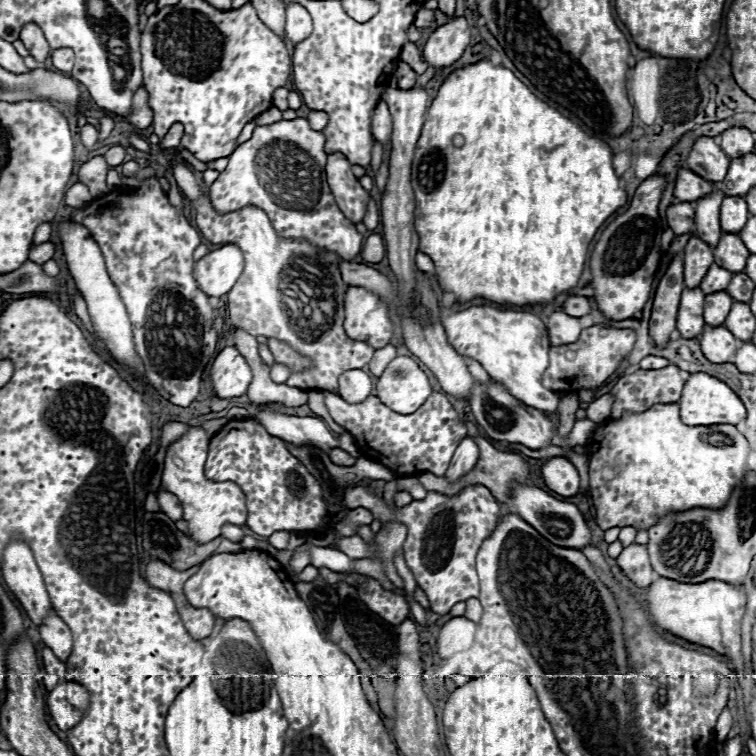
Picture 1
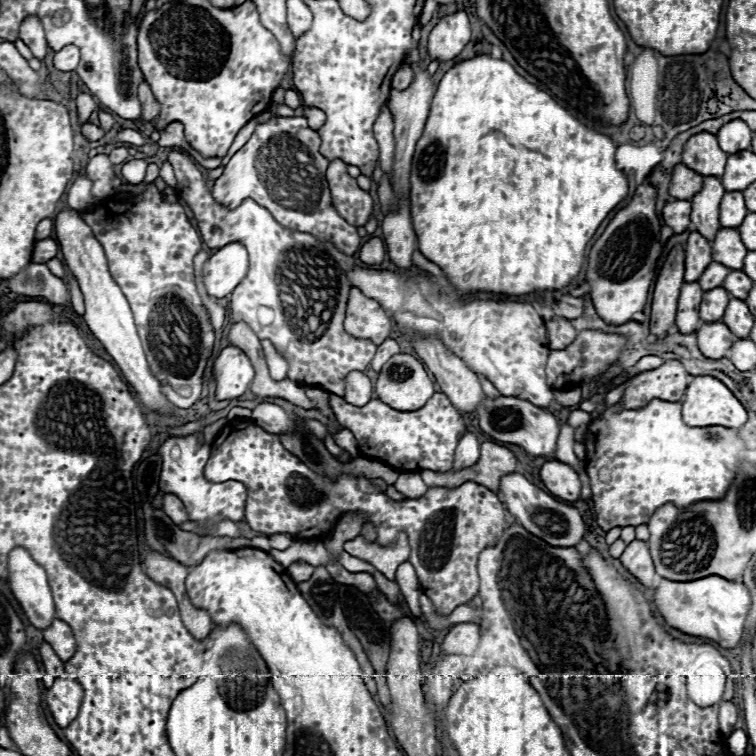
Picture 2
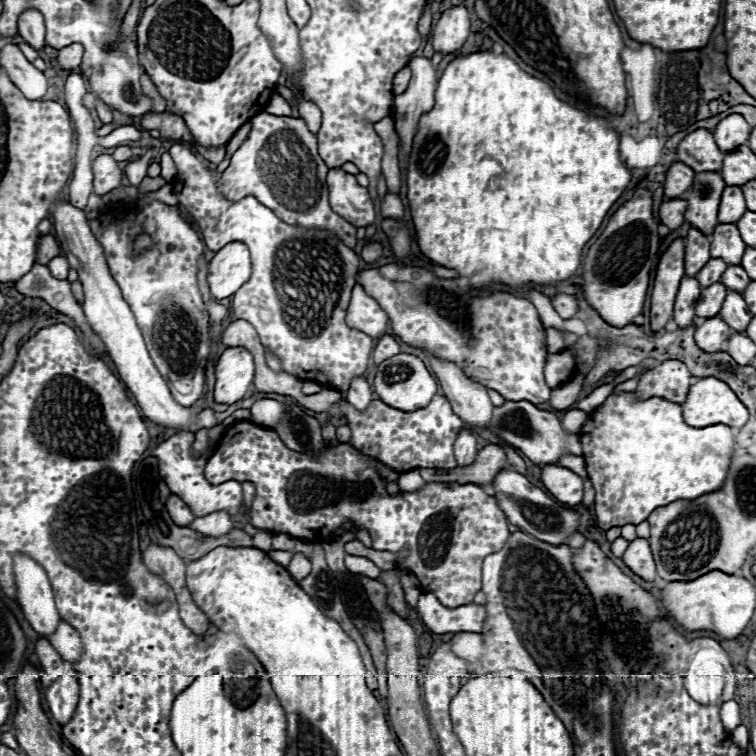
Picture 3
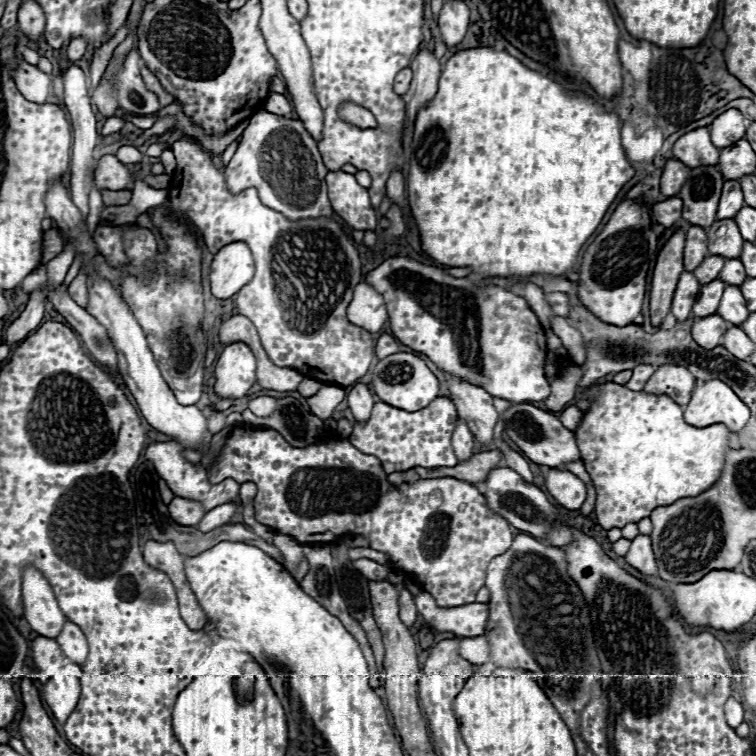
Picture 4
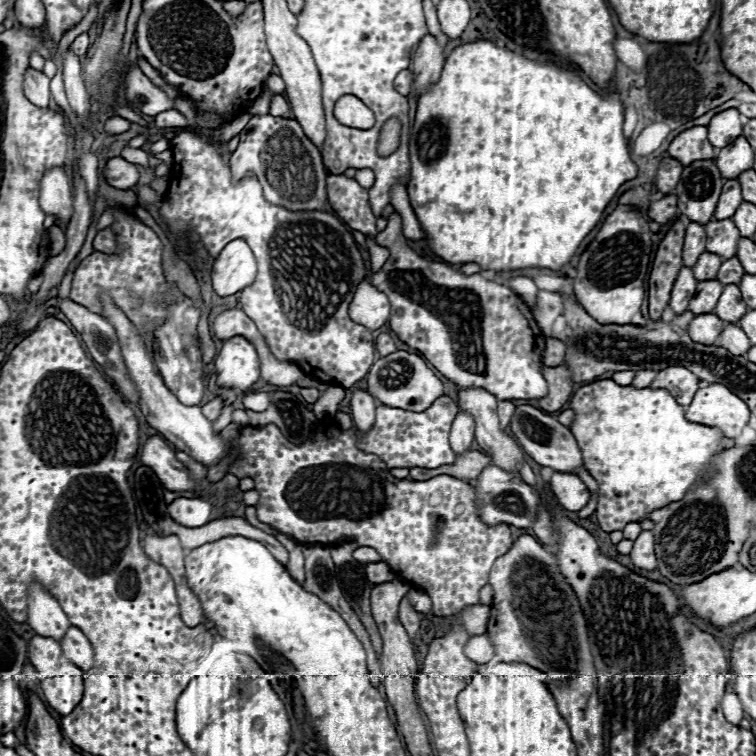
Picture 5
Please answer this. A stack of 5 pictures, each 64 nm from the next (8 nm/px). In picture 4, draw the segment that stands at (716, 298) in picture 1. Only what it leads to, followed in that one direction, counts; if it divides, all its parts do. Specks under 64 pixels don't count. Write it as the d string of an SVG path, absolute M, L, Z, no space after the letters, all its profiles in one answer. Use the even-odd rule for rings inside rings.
M714 280L712 284L704 284L700 288L700 294L692 306L692 312L694 316L698 318L704 318L704 316L710 316L716 312L718 304L720 304L720 298L722 298L722 292L724 292L726 284L720 282L720 280Z

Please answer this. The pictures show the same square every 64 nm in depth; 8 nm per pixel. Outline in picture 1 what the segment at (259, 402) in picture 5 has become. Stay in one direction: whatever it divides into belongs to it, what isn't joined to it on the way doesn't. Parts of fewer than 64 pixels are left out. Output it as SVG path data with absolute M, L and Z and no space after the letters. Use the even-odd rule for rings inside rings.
M264 406L256 416L260 424L272 434L282 438L284 442L302 446L312 444L328 452L336 446L336 436L328 430L328 426L320 418L310 416L288 416L280 410L274 410L272 406Z

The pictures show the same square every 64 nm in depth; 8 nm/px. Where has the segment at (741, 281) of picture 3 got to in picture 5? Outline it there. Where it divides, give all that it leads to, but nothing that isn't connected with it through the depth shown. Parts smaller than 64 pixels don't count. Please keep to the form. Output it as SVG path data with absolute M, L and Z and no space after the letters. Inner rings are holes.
M728 258L720 266L716 280L720 280L722 284L738 284L742 280L742 276L744 276L744 268L740 266L740 262L736 258Z

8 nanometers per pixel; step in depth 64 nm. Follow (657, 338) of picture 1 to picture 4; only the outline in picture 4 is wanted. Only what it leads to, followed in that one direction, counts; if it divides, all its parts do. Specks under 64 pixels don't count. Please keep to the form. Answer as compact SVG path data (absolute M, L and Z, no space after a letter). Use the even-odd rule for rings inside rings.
M678 228L668 242L662 246L650 282L650 316L652 326L660 326L664 316L670 312L672 296L680 274L684 272L682 252L684 252L684 228Z

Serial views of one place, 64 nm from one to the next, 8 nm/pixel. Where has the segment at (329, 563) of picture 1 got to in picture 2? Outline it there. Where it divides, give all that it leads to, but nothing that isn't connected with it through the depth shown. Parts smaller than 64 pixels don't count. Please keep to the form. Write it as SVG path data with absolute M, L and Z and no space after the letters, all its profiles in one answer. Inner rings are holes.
M296 541L290 546L290 548L280 551L271 549L268 552L278 564L282 564L284 568L288 568L292 562L297 560L304 560L312 566L318 566L318 564L326 564L330 560L326 548L322 542L303 542ZM342 552L340 556L338 556L338 562L348 570L348 572L368 572L368 574L372 574L372 572L376 572L374 570L374 566L372 564L368 564L366 560L360 560L360 558L354 558L354 556L350 556L350 554L346 554L346 552Z

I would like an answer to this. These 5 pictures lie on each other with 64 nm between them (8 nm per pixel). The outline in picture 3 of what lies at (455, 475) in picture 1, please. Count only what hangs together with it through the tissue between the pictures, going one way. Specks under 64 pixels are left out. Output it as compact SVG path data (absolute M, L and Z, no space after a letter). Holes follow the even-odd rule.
M462 428L456 436L456 444L454 444L454 456L458 466L468 466L474 462L476 458L476 438L468 428Z

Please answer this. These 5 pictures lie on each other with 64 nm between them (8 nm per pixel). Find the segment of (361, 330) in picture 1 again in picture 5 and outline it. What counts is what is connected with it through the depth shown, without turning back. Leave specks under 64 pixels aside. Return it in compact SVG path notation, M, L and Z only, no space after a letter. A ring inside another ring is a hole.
M362 282L354 294L350 304L350 318L370 330L378 330L388 322L390 316L390 302L388 298L378 292L372 284Z

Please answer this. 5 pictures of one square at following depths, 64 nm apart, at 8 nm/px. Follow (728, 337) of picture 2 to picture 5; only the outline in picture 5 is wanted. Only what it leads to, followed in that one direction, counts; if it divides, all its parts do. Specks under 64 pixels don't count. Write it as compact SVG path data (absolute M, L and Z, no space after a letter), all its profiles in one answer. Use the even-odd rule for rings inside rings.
M704 314L704 316L694 316L694 320L688 326L688 334L694 342L700 344L714 344L718 334L724 330L724 322L716 314Z

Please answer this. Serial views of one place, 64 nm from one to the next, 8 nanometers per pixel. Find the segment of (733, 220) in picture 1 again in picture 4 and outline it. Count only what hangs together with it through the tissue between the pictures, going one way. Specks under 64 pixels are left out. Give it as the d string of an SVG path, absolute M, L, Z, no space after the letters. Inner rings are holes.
M726 180L722 196L720 196L716 218L718 220L734 218L742 206L744 206L744 196L740 190L740 182L738 180Z

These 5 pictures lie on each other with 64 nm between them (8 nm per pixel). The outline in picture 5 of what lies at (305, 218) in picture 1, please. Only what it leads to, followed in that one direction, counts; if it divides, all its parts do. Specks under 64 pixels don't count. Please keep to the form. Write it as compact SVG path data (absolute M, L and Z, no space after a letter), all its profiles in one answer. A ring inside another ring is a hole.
M252 116L246 128L240 132L240 144L230 156L230 168L236 180L240 180L246 172L254 172L264 188L264 196L272 204L282 204L288 210L328 210L326 202L326 170L322 166L322 156L318 148L304 136L300 124L296 120L280 118L280 116Z

